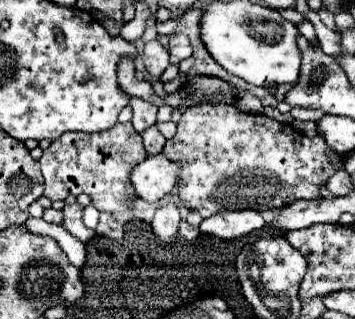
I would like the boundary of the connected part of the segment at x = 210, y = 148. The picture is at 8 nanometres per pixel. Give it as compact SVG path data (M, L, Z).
M201 104L187 108L177 124L177 134L167 140L163 148L163 154L169 156L169 160L183 164L177 182L181 204L189 210L197 210L203 218L209 218L217 214L217 210L271 210L299 198L321 198L321 186L325 186L329 176L335 172L331 156L337 156L337 152L329 148L319 134L309 138L291 130L291 126L265 114L237 112L237 108L229 104Z

